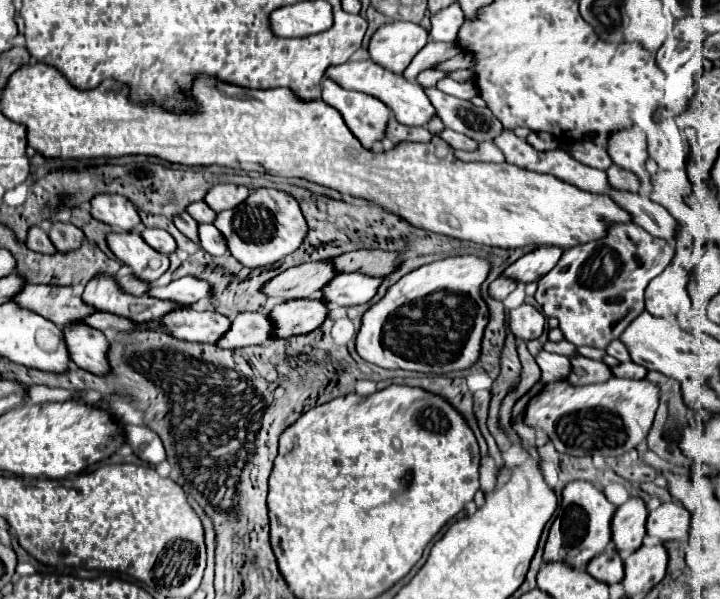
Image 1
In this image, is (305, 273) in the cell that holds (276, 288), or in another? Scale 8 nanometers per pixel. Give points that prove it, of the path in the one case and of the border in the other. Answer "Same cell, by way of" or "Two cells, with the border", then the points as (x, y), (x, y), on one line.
Same cell, by way of (290, 283)

